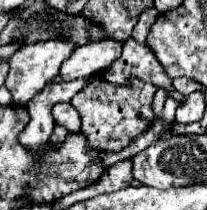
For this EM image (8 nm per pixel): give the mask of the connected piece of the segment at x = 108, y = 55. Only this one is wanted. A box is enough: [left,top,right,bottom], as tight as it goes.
[59,41,123,81]

